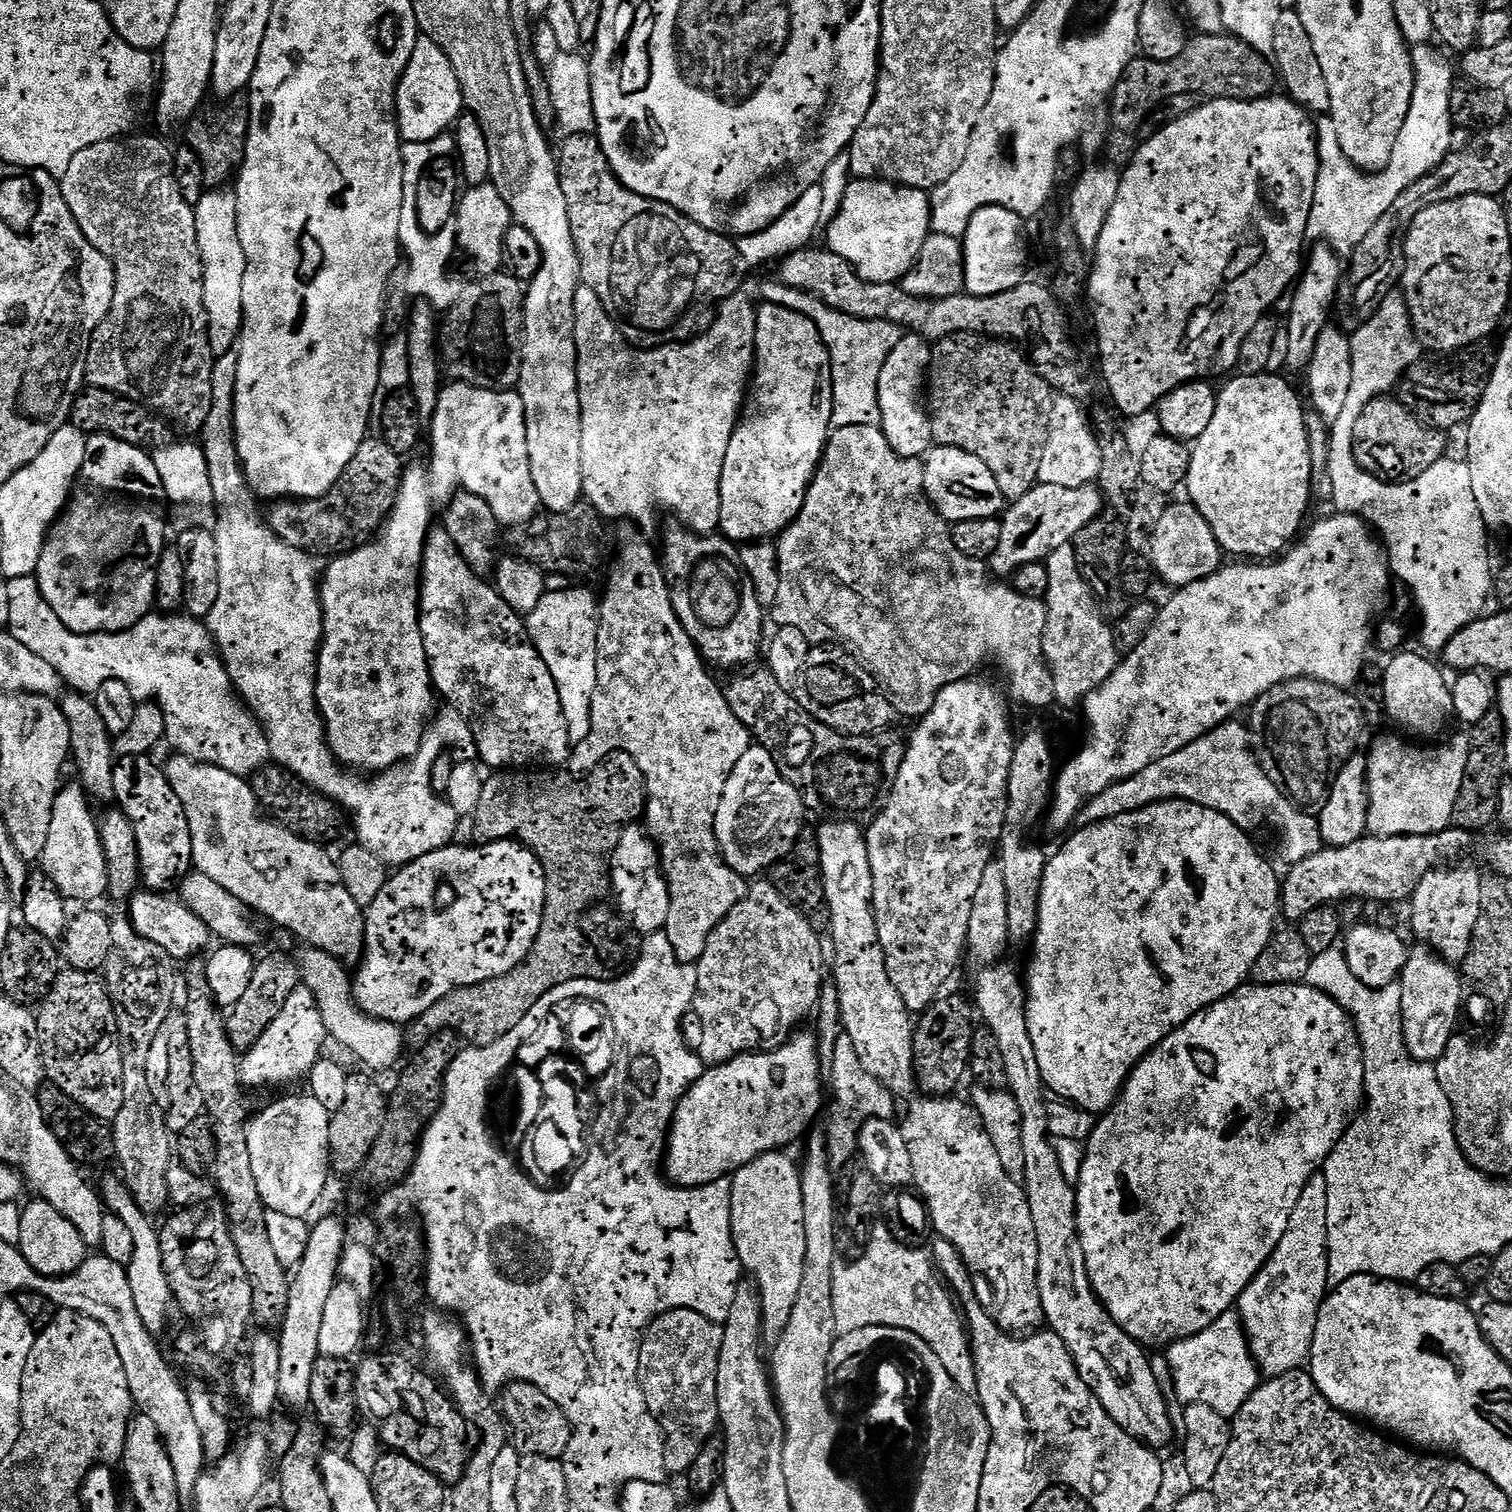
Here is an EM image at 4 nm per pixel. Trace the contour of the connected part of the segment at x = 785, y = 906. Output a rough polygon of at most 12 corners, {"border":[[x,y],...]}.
{"border":[[753,883],[696,961],[705,1066],[781,1048],[826,948]]}

